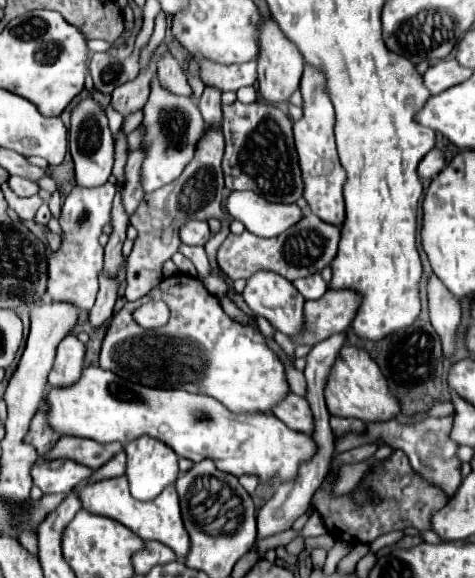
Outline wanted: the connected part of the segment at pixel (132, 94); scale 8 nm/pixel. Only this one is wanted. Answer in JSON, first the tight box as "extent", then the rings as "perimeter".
{"extent":[111,43,167,117],"perimeter":[[[161,43],[153,51],[153,57],[149,59],[149,65],[133,81],[123,83],[123,85],[113,89],[111,103],[123,117],[131,115],[133,111],[141,109],[147,103],[147,97],[149,97],[149,91],[151,91],[151,81],[153,81],[153,77],[157,73],[157,61],[159,61],[159,57],[163,57],[163,53],[167,53],[165,43]]]}

